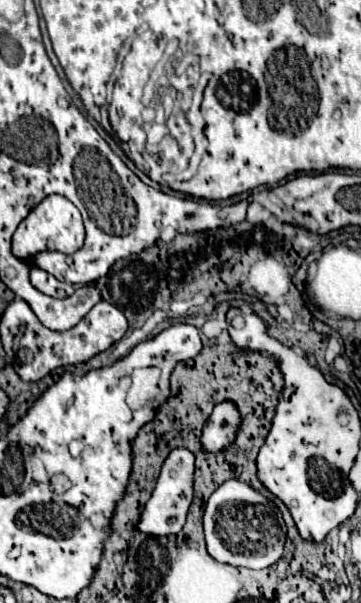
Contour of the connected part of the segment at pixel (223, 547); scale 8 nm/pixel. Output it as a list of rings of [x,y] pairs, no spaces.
[[[226,480],[206,502],[204,510],[206,550],[218,562],[242,568],[266,568],[278,562],[284,550],[286,528],[280,510],[260,492],[238,480]]]

